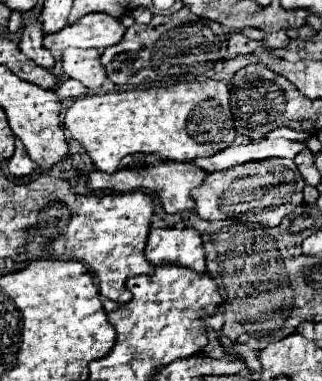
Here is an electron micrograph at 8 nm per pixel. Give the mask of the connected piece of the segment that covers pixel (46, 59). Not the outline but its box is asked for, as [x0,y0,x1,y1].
[19,16,55,70]

